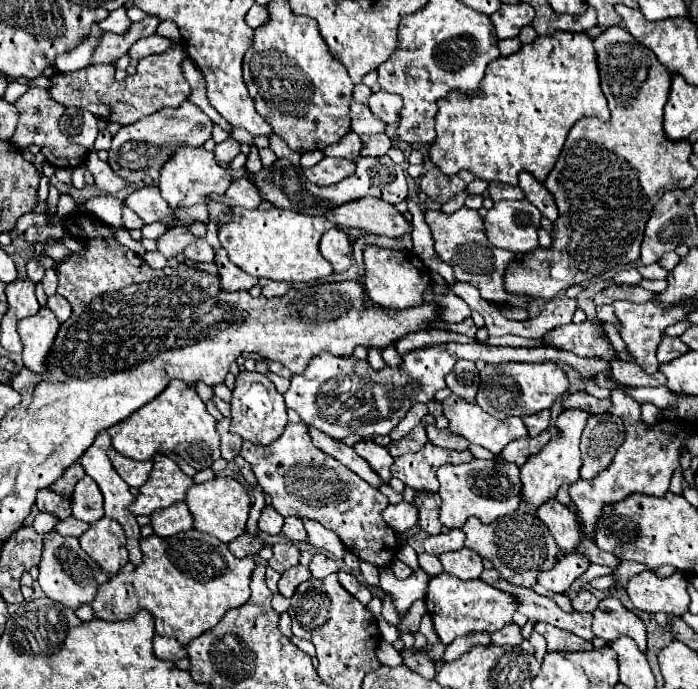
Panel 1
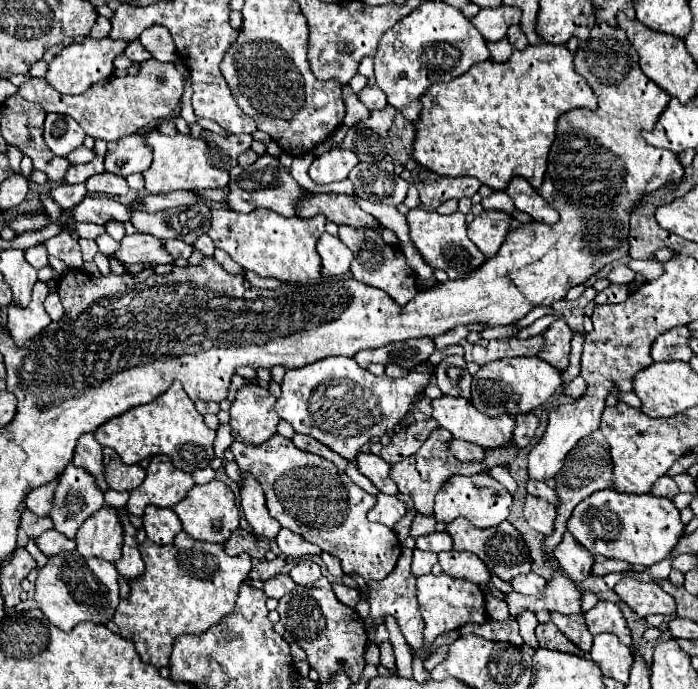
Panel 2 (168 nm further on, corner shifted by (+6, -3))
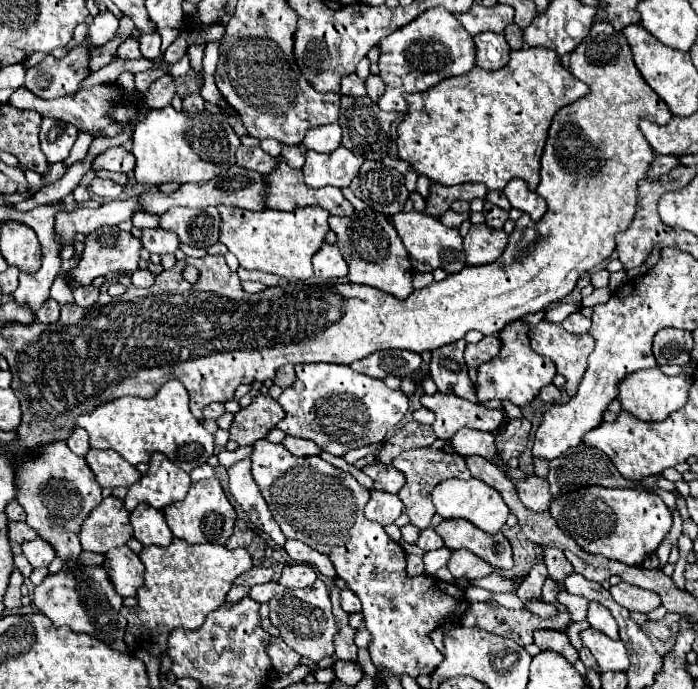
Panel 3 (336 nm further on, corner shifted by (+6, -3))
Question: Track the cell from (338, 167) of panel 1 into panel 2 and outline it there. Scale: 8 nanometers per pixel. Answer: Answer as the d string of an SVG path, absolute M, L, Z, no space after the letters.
M336 148L336 150L330 150L330 152L322 154L322 156L316 156L310 170L308 170L308 174L316 184L330 184L330 182L348 178L350 170L358 162L360 160L358 160L358 156L354 152Z

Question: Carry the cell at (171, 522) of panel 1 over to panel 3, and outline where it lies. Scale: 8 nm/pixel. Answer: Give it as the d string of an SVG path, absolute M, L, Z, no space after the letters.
M146 504L138 506L130 514L130 524L134 528L136 540L140 540L144 546L148 546L148 544L168 546L174 538L174 534L170 534L164 514L152 506L146 506Z

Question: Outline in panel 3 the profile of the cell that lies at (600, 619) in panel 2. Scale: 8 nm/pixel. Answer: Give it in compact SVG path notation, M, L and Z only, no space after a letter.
M590 602L588 608L588 622L594 630L604 632L606 636L610 636L612 640L618 638L618 624L614 620L614 616L610 614L610 610L598 602Z

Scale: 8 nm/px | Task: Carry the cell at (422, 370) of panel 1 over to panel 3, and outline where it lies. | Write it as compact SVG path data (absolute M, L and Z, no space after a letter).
M296 364L294 370L296 370L296 382L292 386L284 388L282 396L278 398L278 402L286 414L278 422L278 428L290 436L312 440L322 450L326 450L334 456L344 456L352 448L360 448L366 444L376 444L376 442L386 440L386 436L394 430L394 426L404 418L404 414L408 410L408 396L402 390L390 390L382 380L354 372L350 366L344 366L344 364Z

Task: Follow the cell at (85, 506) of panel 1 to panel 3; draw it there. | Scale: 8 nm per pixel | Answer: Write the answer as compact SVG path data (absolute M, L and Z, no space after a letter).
M64 442L46 444L36 458L28 458L22 452L22 464L18 466L18 502L26 510L26 522L38 530L38 534L56 548L56 554L68 558L64 568L76 564L82 552L78 534L86 516L102 502L102 488L94 480L94 472L88 462L78 458Z

